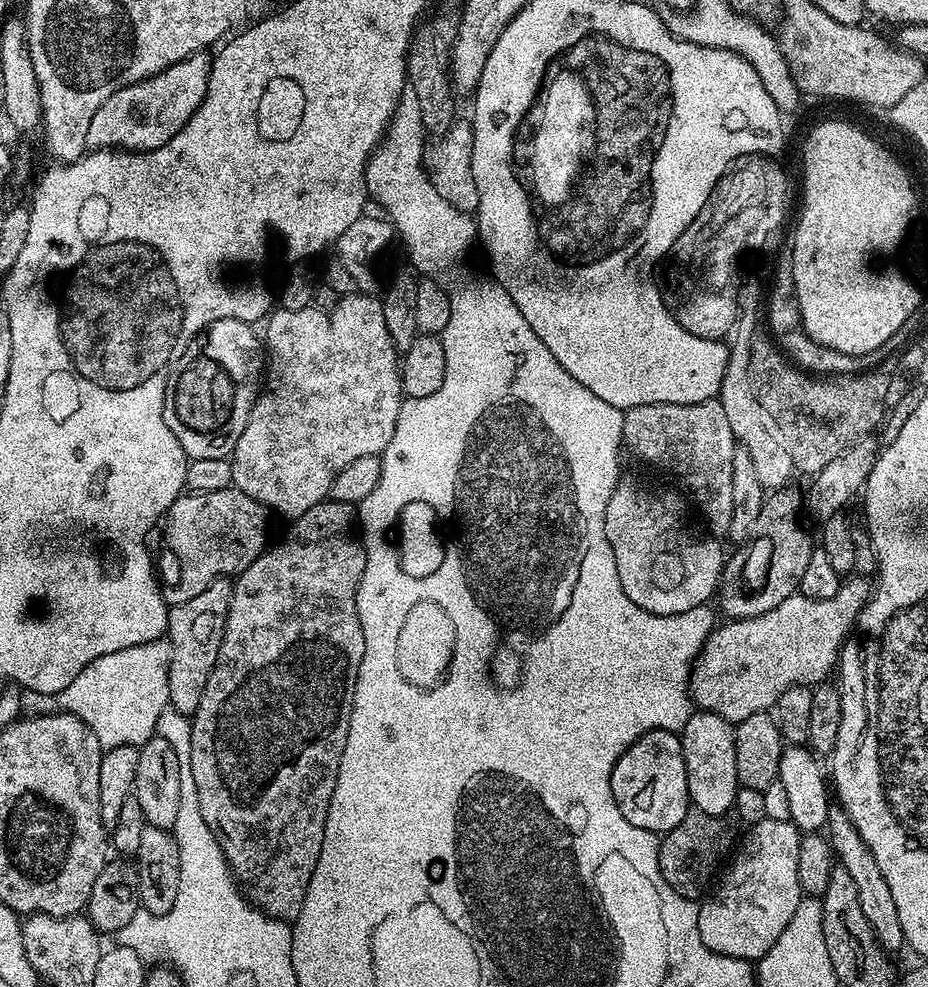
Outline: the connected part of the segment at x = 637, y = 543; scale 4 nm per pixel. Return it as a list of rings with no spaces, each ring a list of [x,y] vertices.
[[[617,483],[610,494],[606,514],[604,515],[606,542],[610,542],[610,550],[614,550],[614,562],[618,566],[618,578],[622,582],[622,590],[626,590],[626,598],[634,602],[642,610],[659,616],[682,614],[682,610],[694,610],[705,607],[708,599],[718,592],[720,577],[726,563],[726,552],[720,549],[715,535],[692,536],[684,528],[676,528],[676,520],[672,512],[656,496],[651,496],[646,489],[636,489],[632,484]]]

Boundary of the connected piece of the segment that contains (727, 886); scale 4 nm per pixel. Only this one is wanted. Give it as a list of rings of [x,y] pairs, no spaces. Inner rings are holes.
[[[767,818],[751,825],[747,832],[732,869],[723,873],[724,881],[722,876],[711,895],[699,905],[698,934],[718,954],[756,962],[778,942],[778,934],[790,926],[790,918],[798,910],[802,898],[798,882],[798,846],[802,832],[790,819]]]

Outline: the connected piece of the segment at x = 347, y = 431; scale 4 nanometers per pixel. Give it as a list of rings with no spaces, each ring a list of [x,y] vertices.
[[[372,294],[345,296],[337,308],[329,314],[313,306],[295,308],[280,306],[267,317],[267,324],[268,329],[262,332],[263,339],[266,341],[266,379],[263,381],[262,391],[256,397],[256,405],[252,408],[250,418],[246,422],[246,430],[242,430],[242,438],[238,438],[230,457],[232,482],[239,492],[254,498],[273,513],[281,512],[282,515],[288,516],[287,518],[295,518],[329,499],[334,478],[338,478],[338,474],[342,474],[342,470],[346,470],[346,466],[350,466],[354,458],[380,456],[390,442],[390,438],[394,438],[394,426],[398,426],[398,414],[402,403],[401,361],[398,359],[396,343],[392,341],[390,330],[386,328],[386,314],[382,314],[382,303]]]

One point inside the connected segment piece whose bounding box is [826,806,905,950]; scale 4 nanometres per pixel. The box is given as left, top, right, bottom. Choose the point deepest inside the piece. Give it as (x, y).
(874, 896)

